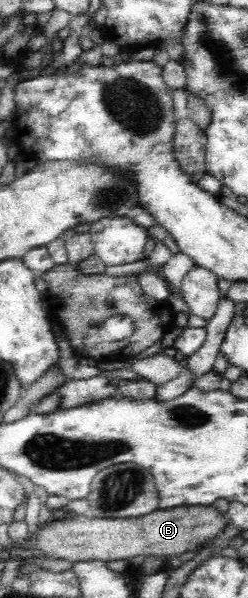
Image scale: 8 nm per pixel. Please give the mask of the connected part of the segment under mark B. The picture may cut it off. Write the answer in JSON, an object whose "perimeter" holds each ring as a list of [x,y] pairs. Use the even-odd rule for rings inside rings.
{"perimeter":[[[214,505],[159,508],[136,518],[88,518],[85,514],[76,515],[56,522],[50,520],[50,524],[40,530],[36,550],[73,563],[130,560],[133,556],[175,557],[188,550],[194,551],[208,540],[214,540],[228,524],[230,519],[226,513],[220,513]]]}

